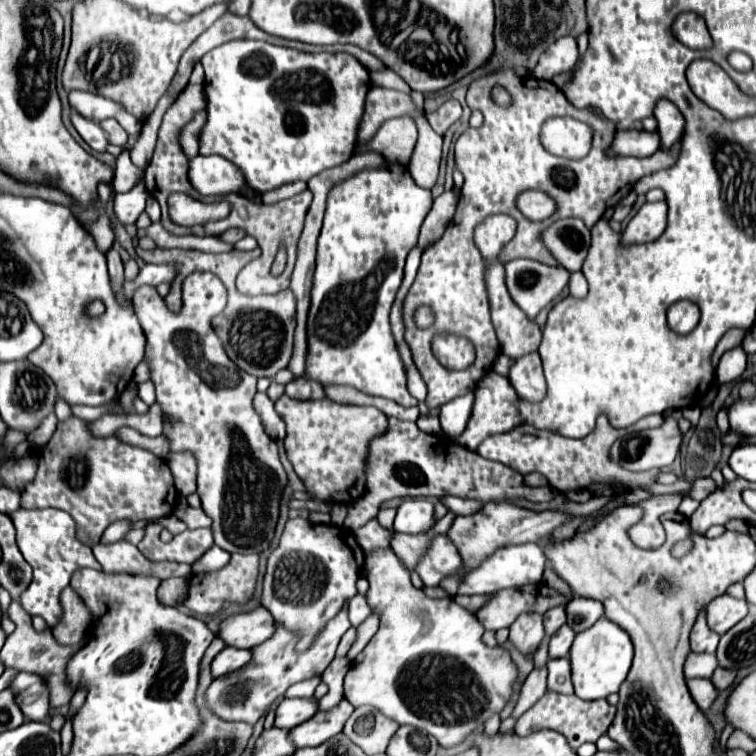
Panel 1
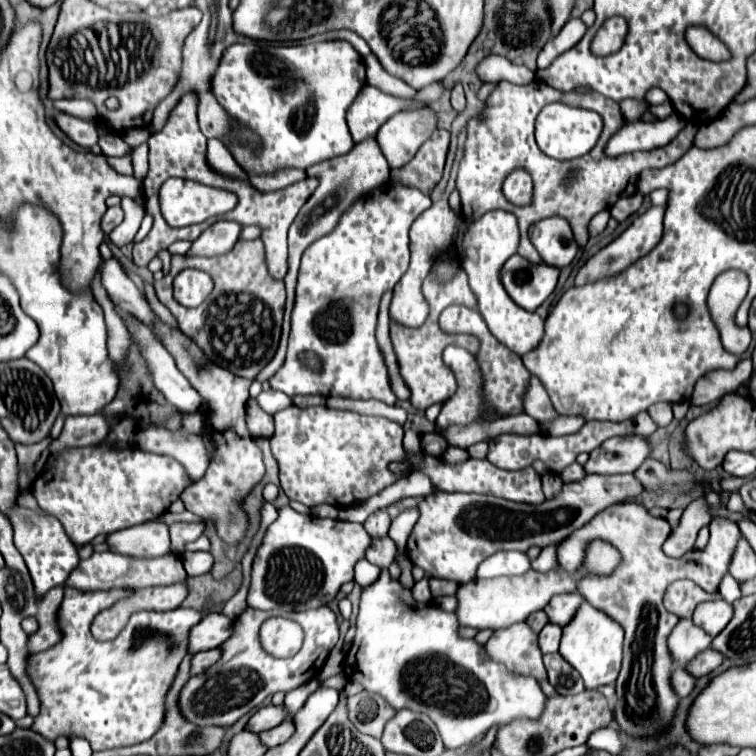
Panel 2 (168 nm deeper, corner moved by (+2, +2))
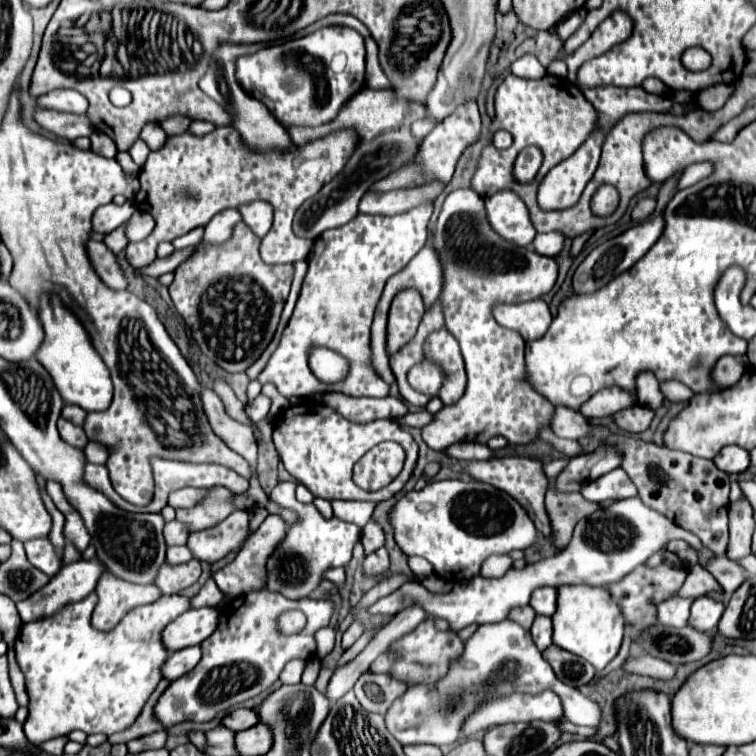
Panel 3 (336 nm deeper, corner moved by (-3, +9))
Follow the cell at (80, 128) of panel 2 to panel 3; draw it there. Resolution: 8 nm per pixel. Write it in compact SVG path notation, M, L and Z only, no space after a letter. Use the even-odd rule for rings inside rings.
M41 108L41 110L35 112L35 120L43 128L47 128L49 132L53 132L61 138L67 138L67 140L91 136L93 130L95 130L87 114L67 114L67 112Z

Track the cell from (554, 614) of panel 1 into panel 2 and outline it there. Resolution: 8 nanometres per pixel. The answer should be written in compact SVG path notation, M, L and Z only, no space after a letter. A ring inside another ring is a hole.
M536 611L536 613L532 613L532 615L526 619L526 623L532 627L532 631L538 633L538 631L548 623L548 617L546 617L544 611Z

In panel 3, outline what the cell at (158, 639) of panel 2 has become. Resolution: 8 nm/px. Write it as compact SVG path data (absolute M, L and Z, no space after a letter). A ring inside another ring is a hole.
M93 592L79 602L65 604L53 616L21 628L15 652L31 698L29 718L23 724L31 744L67 736L73 730L111 736L133 726L161 682L161 668L171 656L161 640L161 632L177 616L191 610L191 598L171 594L153 604L137 606L111 632L97 632L91 626L95 606L97 594Z

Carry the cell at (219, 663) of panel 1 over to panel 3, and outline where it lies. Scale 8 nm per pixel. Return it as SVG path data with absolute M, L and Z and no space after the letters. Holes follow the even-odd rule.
M193 646L193 648L183 648L177 650L175 654L169 656L169 660L165 662L163 668L163 678L167 680L177 680L183 674L187 674L189 670L193 670L201 660L201 646Z

